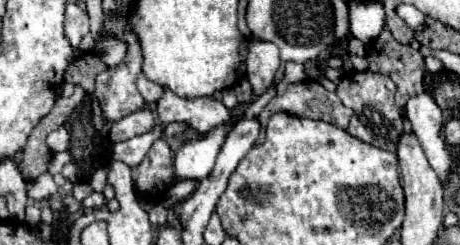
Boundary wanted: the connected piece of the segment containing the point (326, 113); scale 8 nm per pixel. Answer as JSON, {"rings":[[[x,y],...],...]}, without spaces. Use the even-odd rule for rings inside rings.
{"rings":[[[303,80],[297,84],[289,84],[285,94],[275,96],[258,116],[261,131],[257,144],[264,142],[267,123],[273,113],[277,112],[287,112],[297,118],[325,120],[343,130],[347,130],[349,120],[353,116],[353,110],[343,106],[343,102],[337,98],[337,94],[325,90],[319,82]]]}

